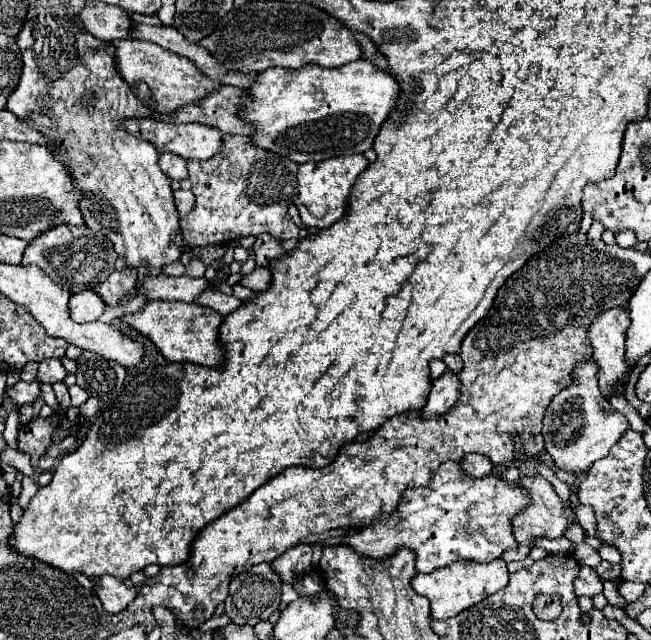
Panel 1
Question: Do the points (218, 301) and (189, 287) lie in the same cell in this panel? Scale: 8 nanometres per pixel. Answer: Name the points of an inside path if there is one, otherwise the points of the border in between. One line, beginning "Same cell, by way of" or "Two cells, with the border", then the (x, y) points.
Two cells, with the border (195, 302), (195, 300), (201, 294), (203, 294), (205, 290), (208, 290), (209, 288), (212, 288), (214, 286)

